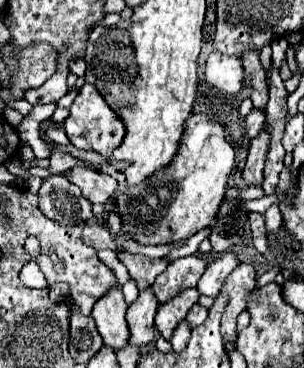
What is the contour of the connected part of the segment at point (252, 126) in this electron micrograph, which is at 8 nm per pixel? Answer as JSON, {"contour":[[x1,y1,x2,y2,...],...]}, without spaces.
{"contour":[[253,110,245,120,245,136,253,140,263,130,263,122,265,122,265,114,263,112,259,114,259,110]]}

